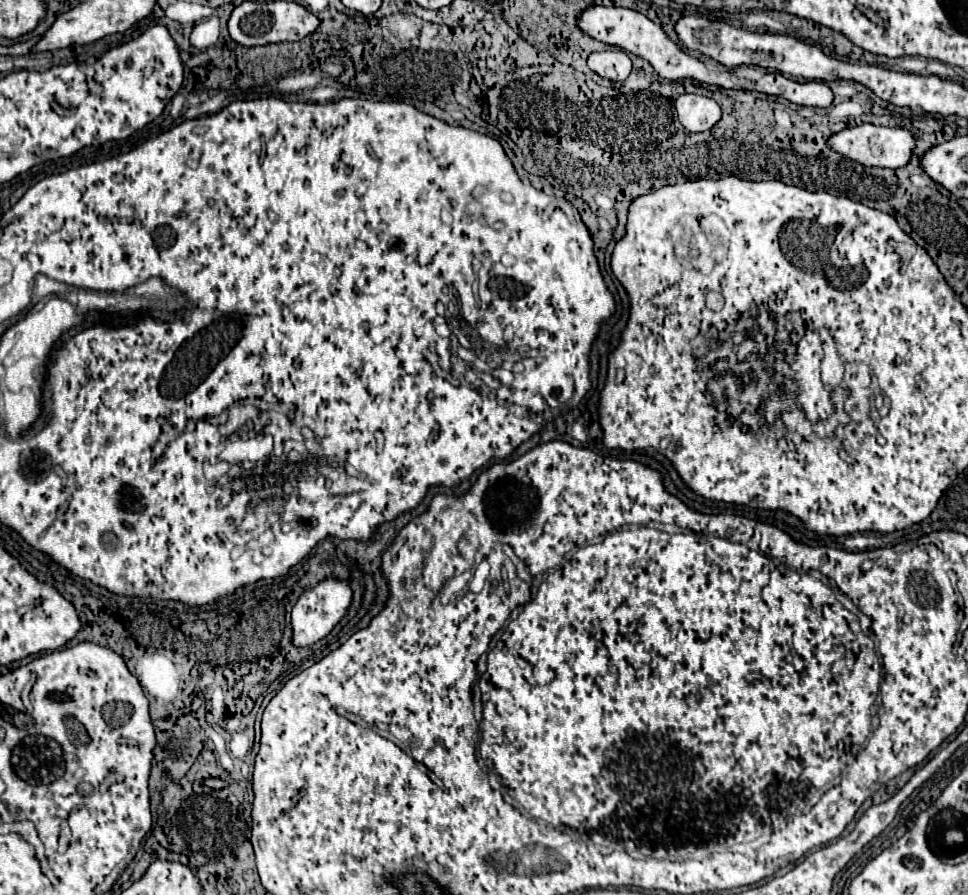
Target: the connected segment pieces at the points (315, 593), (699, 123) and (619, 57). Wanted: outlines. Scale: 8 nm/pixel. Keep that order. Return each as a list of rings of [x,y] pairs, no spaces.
[[[324,580],[316,588],[304,592],[292,610],[292,628],[294,628],[294,644],[296,646],[312,646],[320,638],[324,638],[346,614],[352,602],[352,590],[348,582],[342,580]]]
[[[682,94],[676,100],[676,114],[680,124],[690,132],[710,130],[722,118],[720,106],[712,98],[698,94]]]
[[[604,50],[590,54],[588,68],[606,80],[626,80],[632,70],[632,62],[622,50]]]

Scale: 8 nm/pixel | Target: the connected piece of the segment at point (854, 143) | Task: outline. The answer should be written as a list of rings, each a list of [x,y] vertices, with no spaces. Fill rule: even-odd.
[[[860,124],[854,128],[844,128],[836,134],[832,134],[826,140],[826,146],[838,152],[840,156],[858,162],[862,166],[880,166],[880,168],[900,168],[906,166],[912,150],[914,150],[914,136],[908,130],[902,128],[884,128],[874,124]]]

